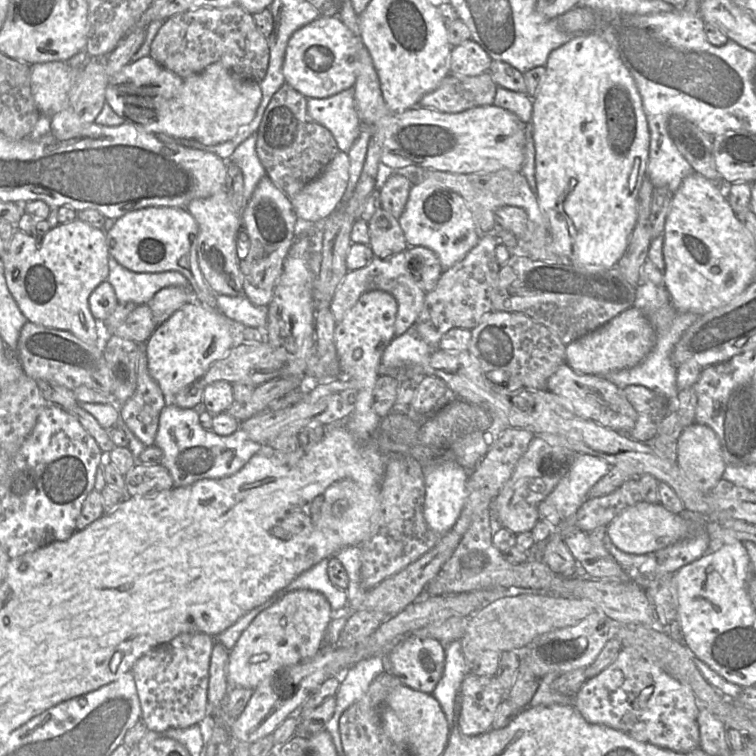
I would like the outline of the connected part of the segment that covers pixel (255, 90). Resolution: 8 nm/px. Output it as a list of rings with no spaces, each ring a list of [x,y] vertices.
[[[149,56],[123,67],[116,75],[110,77],[106,87],[106,103],[124,119],[125,123],[154,134],[165,133],[194,139],[207,146],[233,139],[242,127],[254,119],[261,100],[260,83],[231,74],[222,63],[213,63],[195,75],[180,77],[163,68]]]

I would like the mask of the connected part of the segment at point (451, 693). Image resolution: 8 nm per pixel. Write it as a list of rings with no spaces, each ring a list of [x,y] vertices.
[[[455,640],[445,646],[443,675],[431,693],[439,702],[447,719],[450,731],[455,727],[455,701],[469,668],[464,658],[461,641]]]

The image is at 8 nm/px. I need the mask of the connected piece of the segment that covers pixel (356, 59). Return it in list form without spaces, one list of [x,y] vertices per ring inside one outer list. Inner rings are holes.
[[[320,16],[297,30],[288,42],[283,72],[286,83],[306,98],[328,98],[355,86],[360,73],[360,38],[345,25],[339,16]]]

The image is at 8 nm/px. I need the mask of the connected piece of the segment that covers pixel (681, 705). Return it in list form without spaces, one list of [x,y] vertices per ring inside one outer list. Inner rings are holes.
[[[622,647],[608,667],[586,680],[569,706],[573,706],[588,723],[622,731],[636,740],[676,752],[700,750],[697,723],[700,704],[696,696],[652,661],[649,654],[642,654],[634,647]]]

